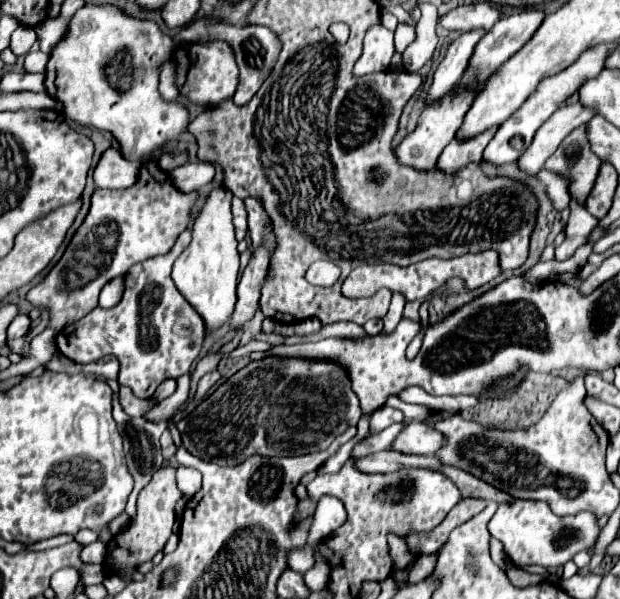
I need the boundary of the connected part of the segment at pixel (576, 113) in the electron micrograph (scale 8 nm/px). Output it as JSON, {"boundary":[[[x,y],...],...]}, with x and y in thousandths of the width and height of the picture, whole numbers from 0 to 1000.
{"boundary":[[[913,174],[903,177],[861,224],[858,240],[848,247],[848,254],[835,264],[835,280],[861,294],[877,280],[877,270],[897,254],[903,237],[932,210],[945,207],[961,187],[939,177],[939,174]]]}

